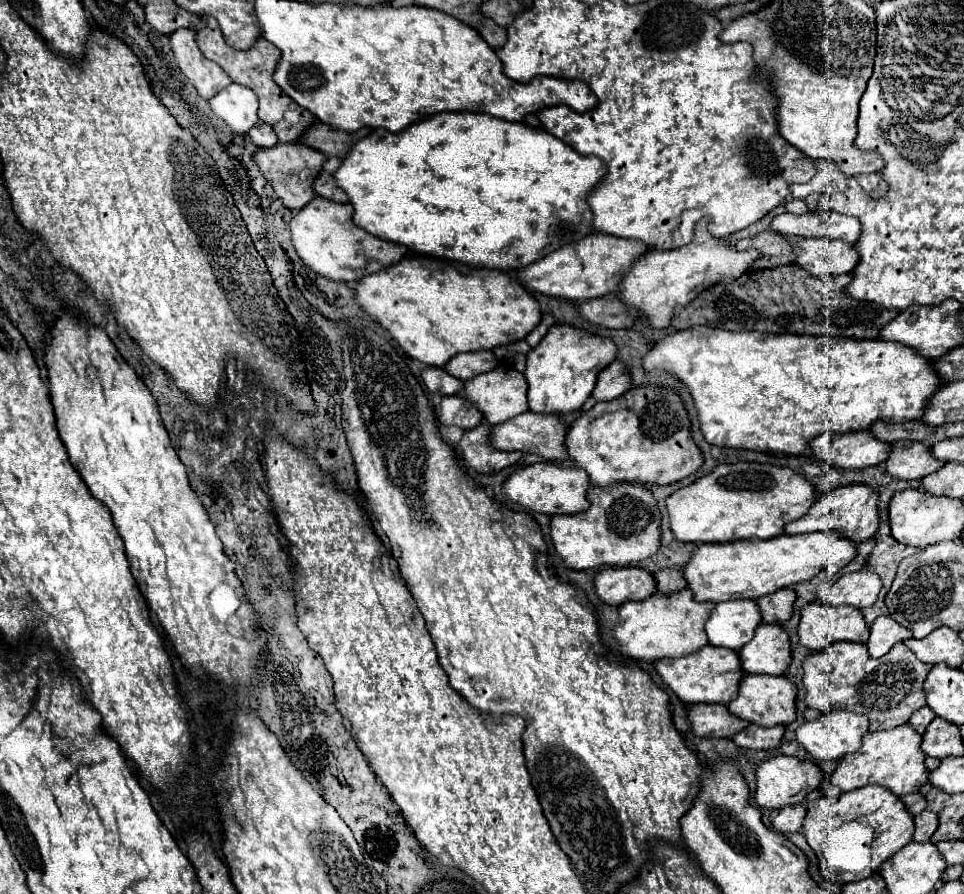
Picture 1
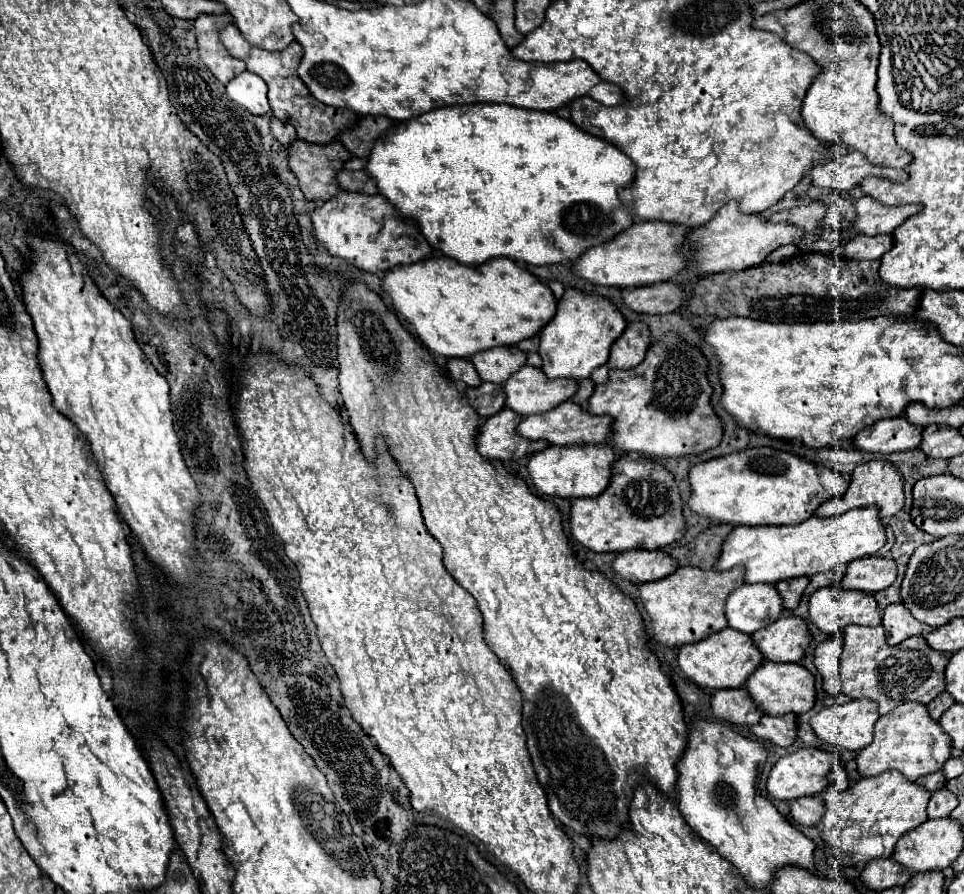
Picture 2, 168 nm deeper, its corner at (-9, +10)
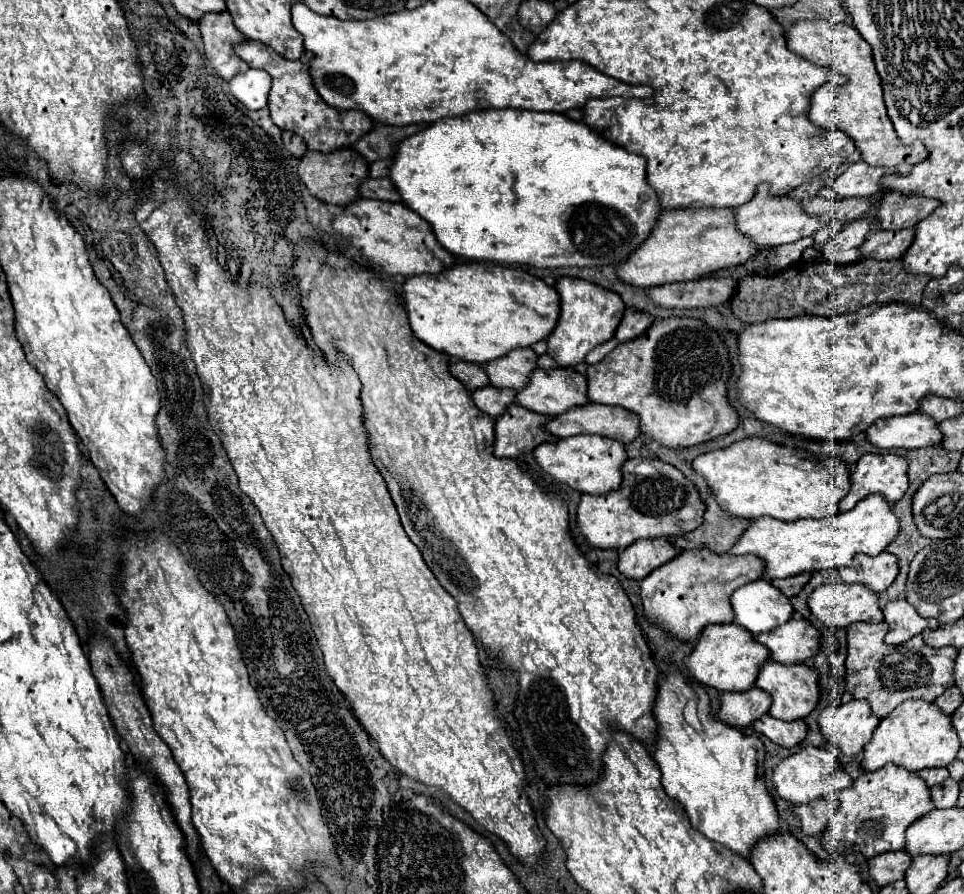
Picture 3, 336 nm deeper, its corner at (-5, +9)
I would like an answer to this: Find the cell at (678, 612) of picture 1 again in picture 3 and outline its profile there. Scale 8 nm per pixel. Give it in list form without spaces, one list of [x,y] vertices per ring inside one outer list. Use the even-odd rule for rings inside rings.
[[[684,550],[664,566],[650,572],[640,582],[640,596],[646,616],[666,630],[670,630],[678,640],[694,642],[708,624],[730,624],[734,620],[734,610],[730,596],[742,584],[762,578],[764,562],[758,556],[732,556],[714,554],[712,550]]]

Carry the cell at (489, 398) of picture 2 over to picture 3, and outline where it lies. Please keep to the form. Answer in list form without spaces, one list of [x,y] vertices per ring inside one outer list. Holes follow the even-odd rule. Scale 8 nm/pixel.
[[[484,386],[472,392],[472,400],[476,406],[486,412],[492,418],[498,418],[504,414],[506,406],[510,406],[516,398],[516,392],[510,388],[496,388],[496,386]]]

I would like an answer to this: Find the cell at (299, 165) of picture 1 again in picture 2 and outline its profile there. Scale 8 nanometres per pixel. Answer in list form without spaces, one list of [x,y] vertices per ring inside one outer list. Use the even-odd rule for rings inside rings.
[[[296,139],[290,145],[288,151],[290,151],[288,153],[290,171],[296,175],[296,179],[300,183],[300,189],[306,195],[306,199],[310,199],[310,201],[328,201],[340,191],[340,187],[336,183],[336,171],[340,171],[344,161],[352,157],[340,141],[332,141],[328,145],[314,145],[314,143]]]

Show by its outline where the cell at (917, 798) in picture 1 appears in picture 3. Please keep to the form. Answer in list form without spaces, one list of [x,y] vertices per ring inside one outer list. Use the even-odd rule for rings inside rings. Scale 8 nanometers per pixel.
[[[926,768],[926,770],[920,770],[918,776],[928,784],[928,786],[934,786],[942,780],[948,778],[948,770],[946,768]]]

